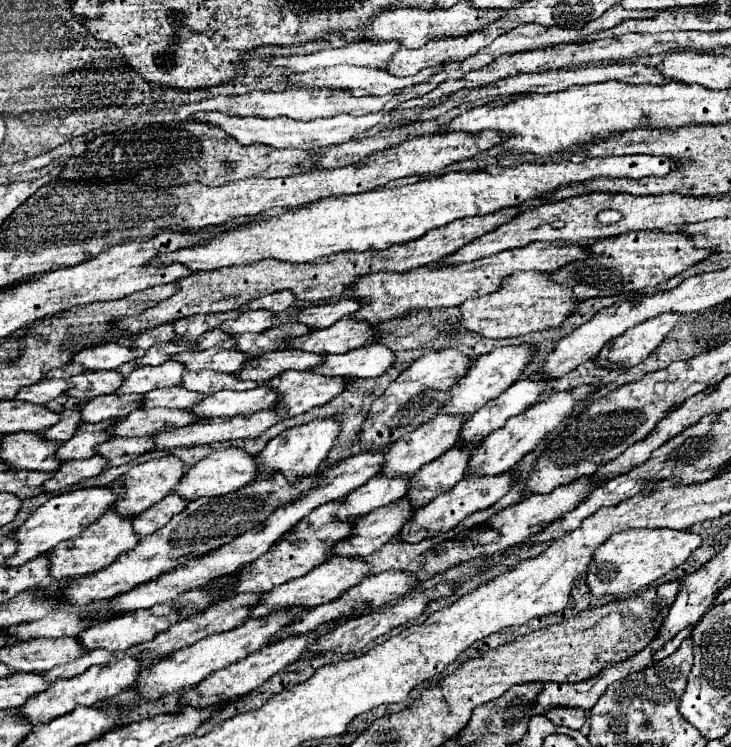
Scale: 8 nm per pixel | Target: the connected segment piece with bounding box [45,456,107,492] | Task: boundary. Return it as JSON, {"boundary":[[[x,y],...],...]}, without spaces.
{"boundary":[[[93,456],[89,460],[73,460],[69,464],[63,464],[57,472],[53,472],[53,478],[45,482],[45,492],[57,492],[71,484],[79,484],[85,478],[99,476],[107,466],[107,458]]]}

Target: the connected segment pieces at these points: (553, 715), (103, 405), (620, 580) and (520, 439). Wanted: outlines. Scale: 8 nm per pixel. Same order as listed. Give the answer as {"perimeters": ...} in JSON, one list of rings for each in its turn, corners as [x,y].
{"perimeters":[[[[553,708],[553,712],[545,712],[545,716],[557,726],[567,726],[573,730],[581,730],[585,724],[585,712],[577,708]]],[[[107,394],[107,396],[97,396],[89,400],[85,406],[81,406],[81,414],[85,422],[101,422],[107,418],[123,418],[141,406],[143,406],[143,396]]],[[[625,530],[619,534],[613,534],[611,540],[607,540],[601,548],[595,550],[591,564],[587,566],[587,586],[593,596],[629,596],[651,582],[659,580],[663,574],[673,570],[675,566],[683,564],[693,550],[701,546],[701,536],[693,534],[689,530]]],[[[577,386],[571,392],[559,392],[553,394],[547,402],[539,402],[533,408],[521,412],[519,416],[513,416],[503,428],[499,428],[497,432],[491,432],[469,456],[469,468],[467,474],[473,476],[497,476],[499,472],[507,472],[515,466],[517,460],[521,460],[527,452],[531,452],[553,428],[557,428],[569,414],[571,410],[583,402],[585,398],[589,398],[597,388],[593,386]]]]}

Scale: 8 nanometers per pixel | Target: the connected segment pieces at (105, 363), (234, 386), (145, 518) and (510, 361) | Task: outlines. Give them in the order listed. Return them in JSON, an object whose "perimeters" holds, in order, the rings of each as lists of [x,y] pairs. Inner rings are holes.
{"perimeters":[[[[117,342],[113,344],[99,344],[97,348],[85,348],[77,352],[73,362],[83,364],[87,370],[117,370],[121,364],[137,360],[145,354],[145,350],[125,348]]],[[[203,370],[203,372],[185,372],[183,376],[183,388],[203,392],[203,394],[213,394],[219,390],[253,390],[259,384],[257,382],[245,382],[237,374],[227,374],[227,372],[213,372],[213,370]]],[[[167,494],[161,502],[153,504],[151,508],[147,508],[145,512],[135,516],[133,530],[137,536],[147,536],[151,532],[157,532],[183,508],[185,508],[185,500],[179,500],[179,496]]],[[[505,346],[505,348],[493,348],[489,354],[479,356],[467,370],[465,376],[461,376],[449,390],[449,400],[439,408],[439,414],[451,414],[451,416],[471,416],[481,406],[485,406],[489,400],[499,396],[503,390],[507,390],[525,368],[527,360],[531,360],[533,350],[525,346]]]]}

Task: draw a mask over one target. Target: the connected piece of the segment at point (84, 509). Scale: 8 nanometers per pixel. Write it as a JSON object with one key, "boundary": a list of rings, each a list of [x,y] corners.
{"boundary":[[[85,488],[85,490],[75,490],[75,492],[49,498],[11,534],[17,540],[17,550],[13,556],[5,560],[5,566],[13,566],[13,568],[21,566],[45,554],[47,550],[55,548],[59,542],[79,536],[89,524],[93,524],[99,516],[103,516],[113,506],[115,498],[117,494],[113,488]]]}

